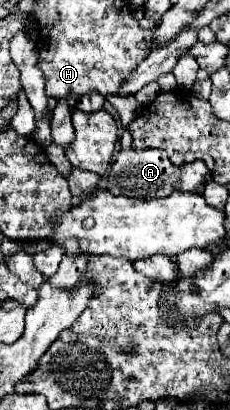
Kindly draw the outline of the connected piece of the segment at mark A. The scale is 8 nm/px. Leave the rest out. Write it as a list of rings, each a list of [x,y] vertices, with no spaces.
[[[127,148],[119,150],[117,160],[111,164],[109,172],[109,182],[107,190],[111,194],[121,194],[121,196],[131,196],[131,198],[165,198],[173,190],[183,190],[183,192],[199,192],[207,182],[211,180],[211,170],[203,160],[195,160],[183,166],[175,166],[167,152],[161,148]]]

